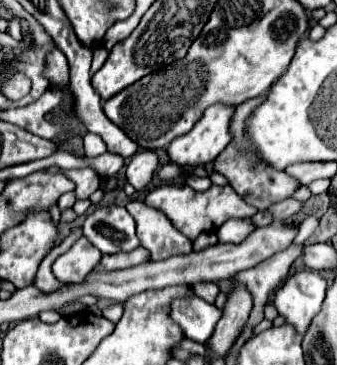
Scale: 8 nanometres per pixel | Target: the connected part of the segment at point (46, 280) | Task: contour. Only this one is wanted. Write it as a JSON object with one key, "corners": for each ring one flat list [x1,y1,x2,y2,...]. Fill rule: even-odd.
{"corners":[[81,229,74,230,69,236,62,240,62,242,55,246,43,259,41,267,39,267,39,273,37,273,37,279,35,279,35,287,39,287,41,291,57,291,61,289,65,283,61,283,59,279,55,279,55,275,51,273,51,265,57,257,65,253,71,248,71,245,79,239,82,235]]}

